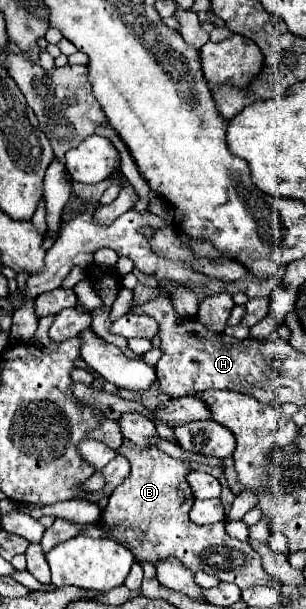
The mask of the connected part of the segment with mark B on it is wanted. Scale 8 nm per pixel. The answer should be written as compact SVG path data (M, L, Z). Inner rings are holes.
M123 440L119 452L129 460L129 476L113 490L109 504L101 514L101 528L125 544L135 558L157 564L163 558L177 558L193 572L203 570L217 574L221 582L237 584L241 590L251 586L271 586L281 592L281 580L267 574L261 556L241 540L231 538L225 532L223 522L199 526L189 520L189 508L193 506L193 492L185 480L191 470L189 464L167 456L155 446L141 448Z

